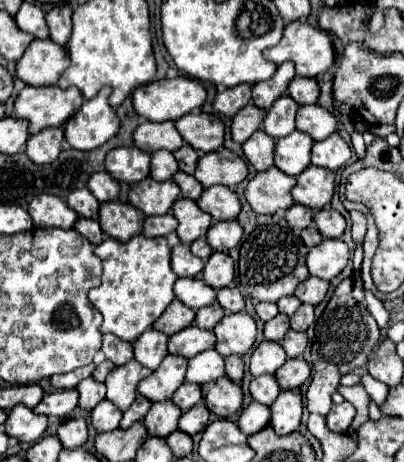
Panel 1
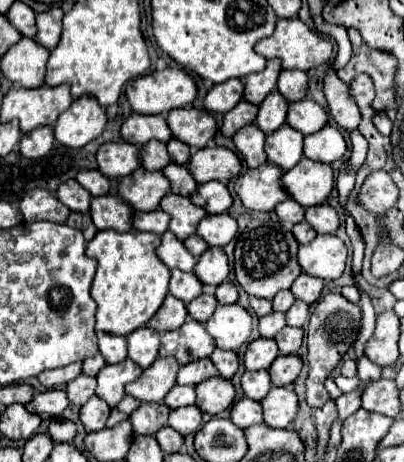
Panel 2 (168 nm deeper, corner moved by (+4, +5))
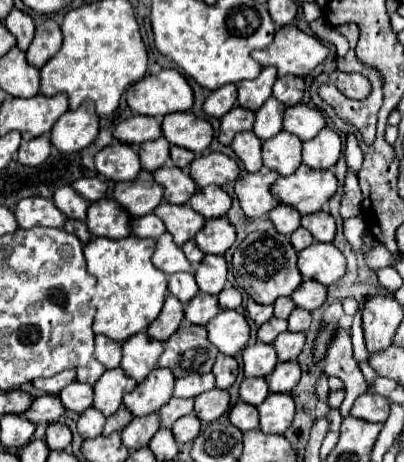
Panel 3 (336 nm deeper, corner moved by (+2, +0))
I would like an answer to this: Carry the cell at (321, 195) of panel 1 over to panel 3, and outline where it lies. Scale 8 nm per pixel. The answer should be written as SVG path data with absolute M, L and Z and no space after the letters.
M302 164L294 174L280 176L272 184L272 194L278 202L296 208L300 214L314 214L334 196L336 188L334 172L314 170Z

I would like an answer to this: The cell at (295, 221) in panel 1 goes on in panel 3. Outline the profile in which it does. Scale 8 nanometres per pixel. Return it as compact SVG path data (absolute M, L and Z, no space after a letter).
M278 204L274 210L270 210L268 216L274 222L276 230L282 234L292 234L296 228L300 228L300 220L302 220L298 210L294 210L292 206L286 206L286 204Z

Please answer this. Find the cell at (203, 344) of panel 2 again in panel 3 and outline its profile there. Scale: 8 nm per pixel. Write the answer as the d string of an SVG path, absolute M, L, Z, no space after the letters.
M184 322L174 336L164 340L164 354L158 366L170 368L176 378L182 378L188 372L210 372L216 356L218 350L208 342L206 328Z

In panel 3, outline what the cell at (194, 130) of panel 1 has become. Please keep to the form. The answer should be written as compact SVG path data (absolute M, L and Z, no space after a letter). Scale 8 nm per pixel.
M192 112L166 114L162 122L162 132L170 144L188 148L196 154L204 152L214 136L210 122L206 122L204 118L196 118Z

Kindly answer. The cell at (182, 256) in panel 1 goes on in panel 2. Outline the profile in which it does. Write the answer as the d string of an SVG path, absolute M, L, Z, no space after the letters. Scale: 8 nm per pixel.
M166 231L162 235L162 243L156 249L156 255L160 261L164 261L166 267L170 269L182 269L182 271L192 271L196 265L196 257L184 249L184 243L174 237L172 231Z

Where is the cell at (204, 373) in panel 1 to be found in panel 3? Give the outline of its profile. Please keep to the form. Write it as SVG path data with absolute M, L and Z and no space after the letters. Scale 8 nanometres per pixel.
M190 374L178 378L174 386L174 396L178 398L196 398L198 394L214 388L214 374Z

